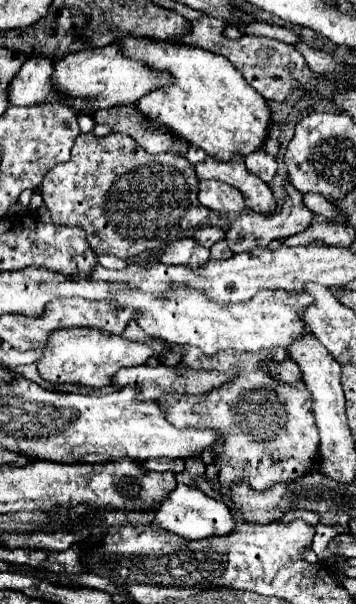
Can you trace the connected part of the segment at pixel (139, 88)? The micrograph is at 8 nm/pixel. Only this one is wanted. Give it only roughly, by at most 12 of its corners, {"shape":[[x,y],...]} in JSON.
{"shape":[[120,44],[72,52],[54,84],[72,108],[134,104],[170,84]]}

